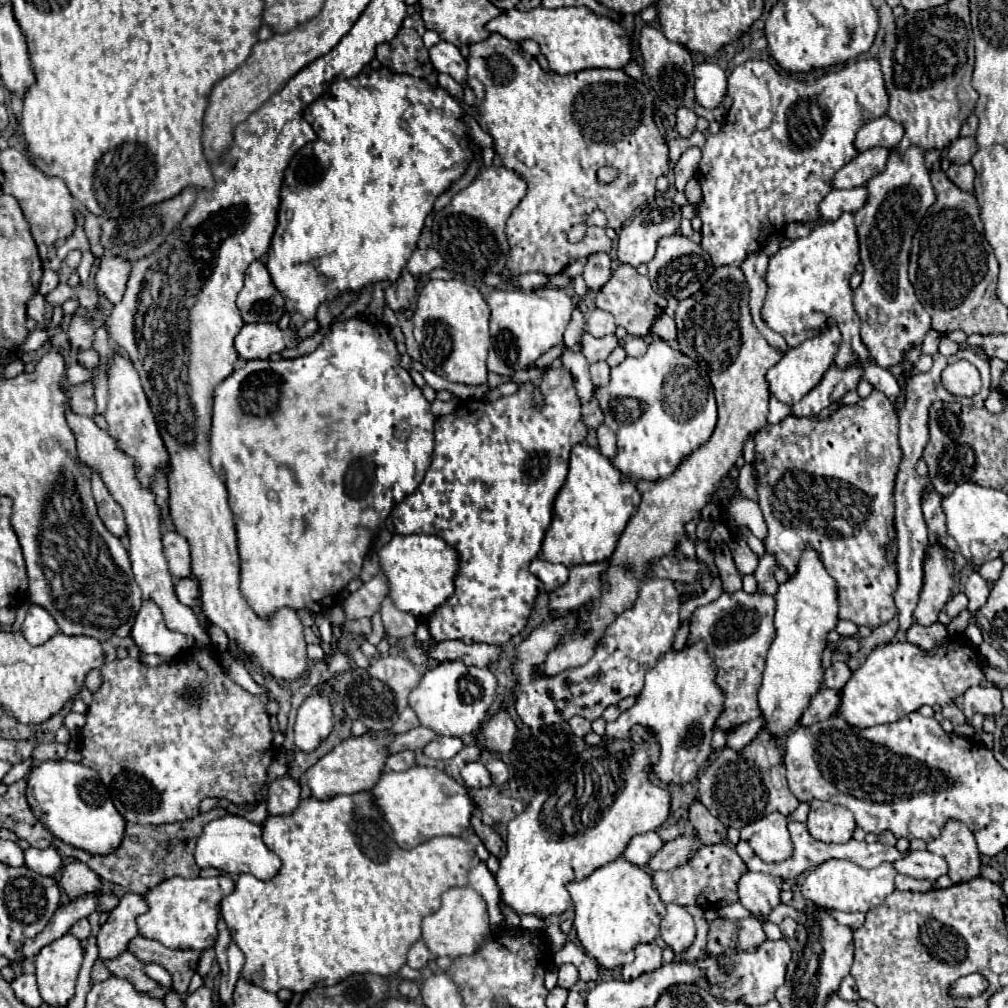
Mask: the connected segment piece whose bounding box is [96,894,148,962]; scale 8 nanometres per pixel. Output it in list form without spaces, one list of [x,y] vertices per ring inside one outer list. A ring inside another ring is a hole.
[[[126,894],[120,898],[118,906],[110,912],[106,924],[96,936],[98,960],[106,962],[118,958],[128,948],[128,942],[138,936],[136,918],[144,912],[148,912],[148,906],[142,896]]]

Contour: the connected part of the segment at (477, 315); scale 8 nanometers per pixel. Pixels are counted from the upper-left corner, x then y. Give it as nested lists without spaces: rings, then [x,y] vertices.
[[[428,280],[418,292],[414,310],[414,338],[420,344],[420,362],[424,368],[450,382],[484,384],[488,378],[486,356],[490,350],[488,318],[488,304],[474,286],[460,280]]]

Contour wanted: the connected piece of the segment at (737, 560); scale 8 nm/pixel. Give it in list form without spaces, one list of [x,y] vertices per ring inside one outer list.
[[[742,538],[732,542],[732,556],[734,556],[734,564],[742,576],[754,574],[754,570],[758,566],[758,556],[752,552],[752,548]]]

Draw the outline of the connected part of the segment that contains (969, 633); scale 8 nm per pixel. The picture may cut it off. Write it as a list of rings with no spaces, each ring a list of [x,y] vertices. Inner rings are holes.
[[[968,622],[968,628],[966,628],[966,632],[964,632],[964,638],[966,638],[966,642],[970,644],[970,646],[980,646],[982,644],[982,632],[980,632],[980,628],[976,626],[976,622]]]

